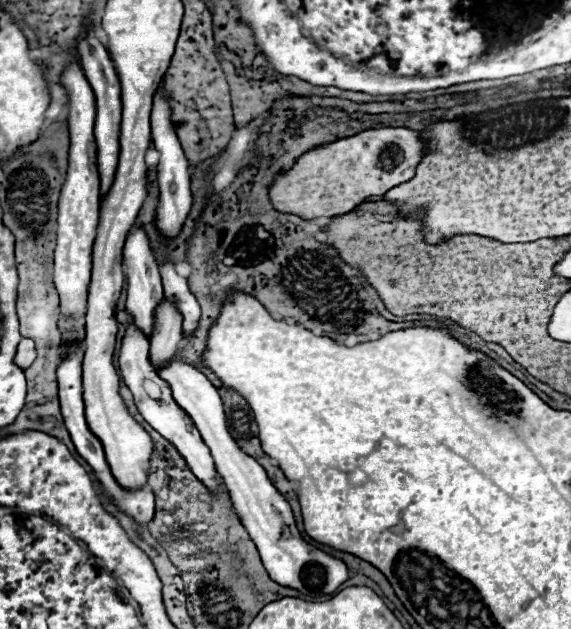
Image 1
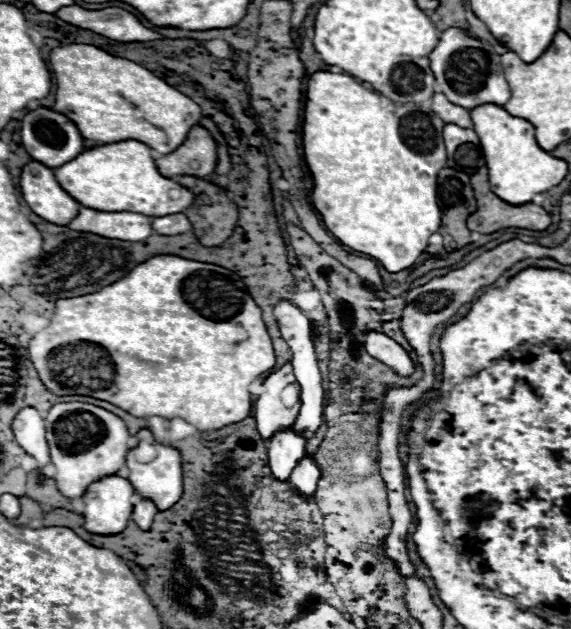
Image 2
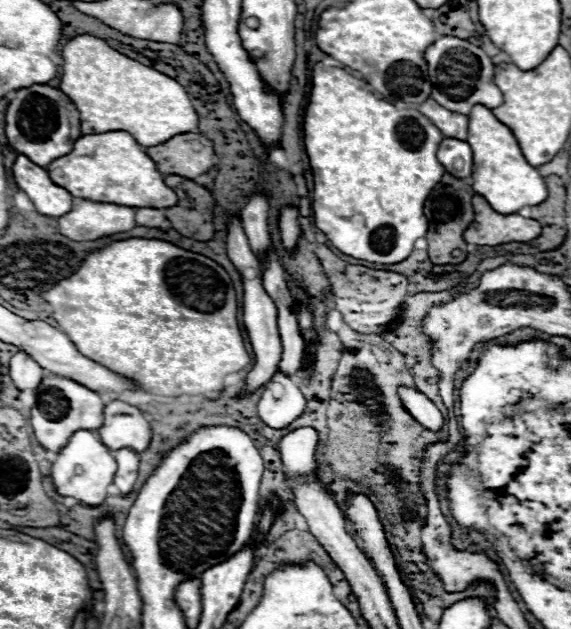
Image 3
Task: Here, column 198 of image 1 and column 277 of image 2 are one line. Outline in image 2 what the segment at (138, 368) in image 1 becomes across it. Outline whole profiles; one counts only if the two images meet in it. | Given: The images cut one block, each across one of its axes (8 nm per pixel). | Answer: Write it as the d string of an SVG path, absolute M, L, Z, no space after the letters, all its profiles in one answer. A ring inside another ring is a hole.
M294 430L278 432L270 444L268 444L268 460L270 470L276 480L286 482L292 474L292 470L298 466L300 458L304 456L306 440L298 436Z

